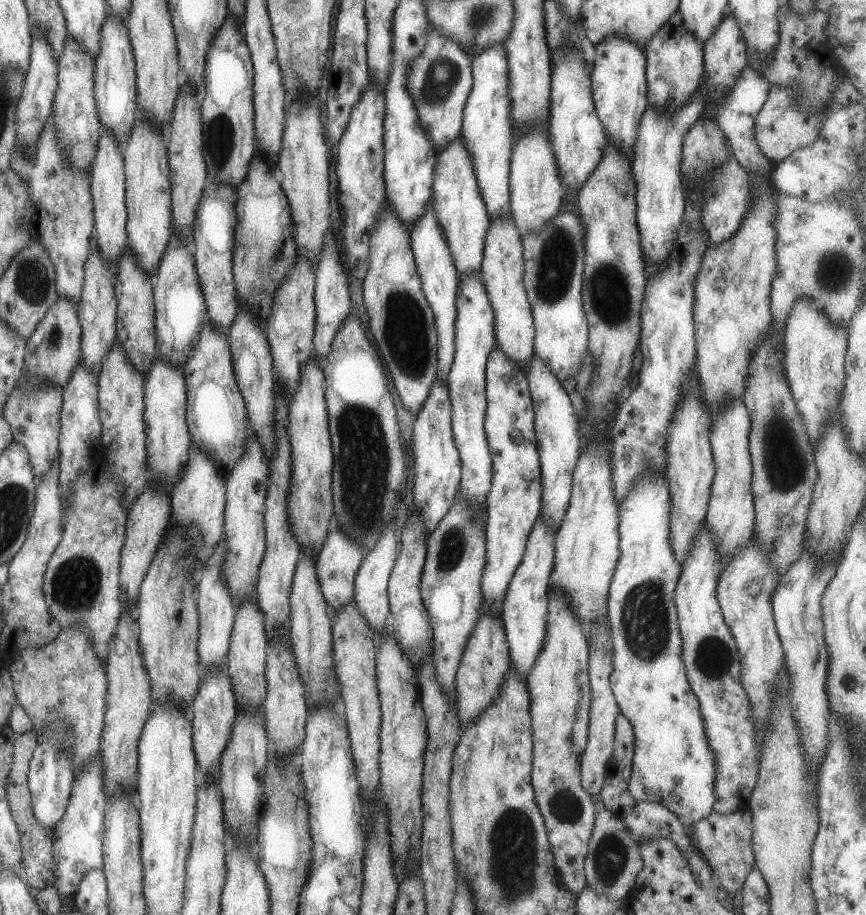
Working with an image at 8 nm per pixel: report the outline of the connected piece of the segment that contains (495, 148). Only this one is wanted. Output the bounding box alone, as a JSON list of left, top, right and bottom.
[459,44,511,218]

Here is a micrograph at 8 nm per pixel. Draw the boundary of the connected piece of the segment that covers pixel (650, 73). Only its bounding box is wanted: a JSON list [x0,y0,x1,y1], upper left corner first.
[645,11,703,108]

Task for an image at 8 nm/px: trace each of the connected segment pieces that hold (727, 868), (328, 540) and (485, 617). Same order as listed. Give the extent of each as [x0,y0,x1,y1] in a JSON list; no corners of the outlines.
[[686,808,754,892],[315,526,362,613],[455,602,509,732]]

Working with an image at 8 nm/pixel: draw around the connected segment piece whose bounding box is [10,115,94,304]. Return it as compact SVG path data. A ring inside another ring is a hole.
M51 115L43 124L43 132L39 134L35 152L29 152L29 148L21 144L14 146L10 169L17 172L27 184L33 209L30 226L35 238L31 237L30 242L41 246L53 264L56 298L65 298L73 304L79 304L83 286L83 266L89 256L91 238L94 235L89 173L71 166L69 158L59 146L57 130Z

